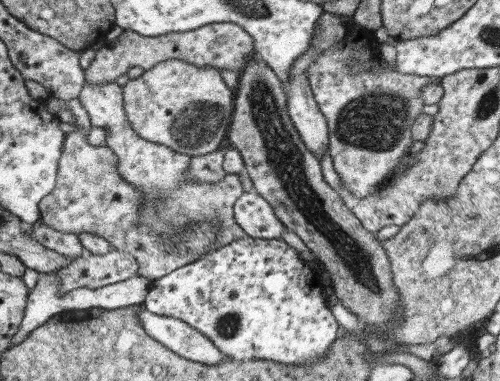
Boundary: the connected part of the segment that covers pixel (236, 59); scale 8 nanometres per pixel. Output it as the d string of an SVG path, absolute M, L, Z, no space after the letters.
M211 23L195 30L168 32L155 37L140 36L133 31L122 30L116 39L113 38L110 42L101 41L95 46L94 58L84 69L84 82L88 82L88 84L113 82L134 66L149 70L155 64L169 59L182 60L197 68L210 66L219 71L241 71L253 54L253 40L249 38L249 33L233 23Z

